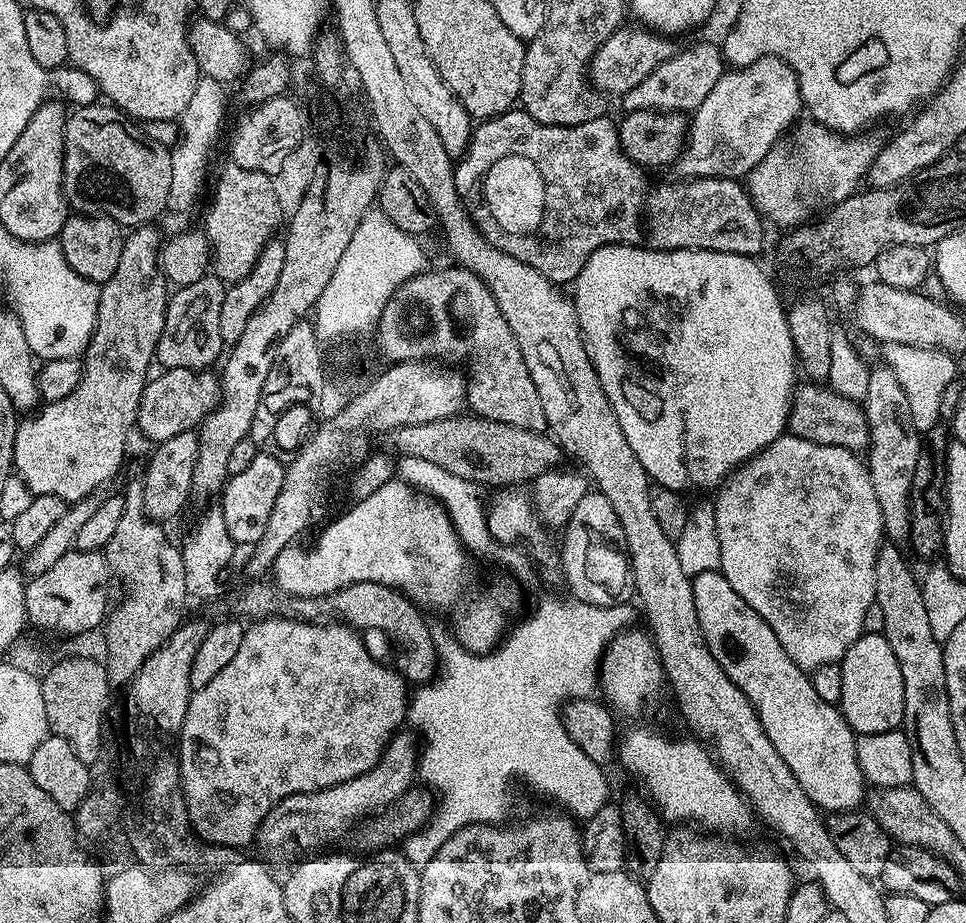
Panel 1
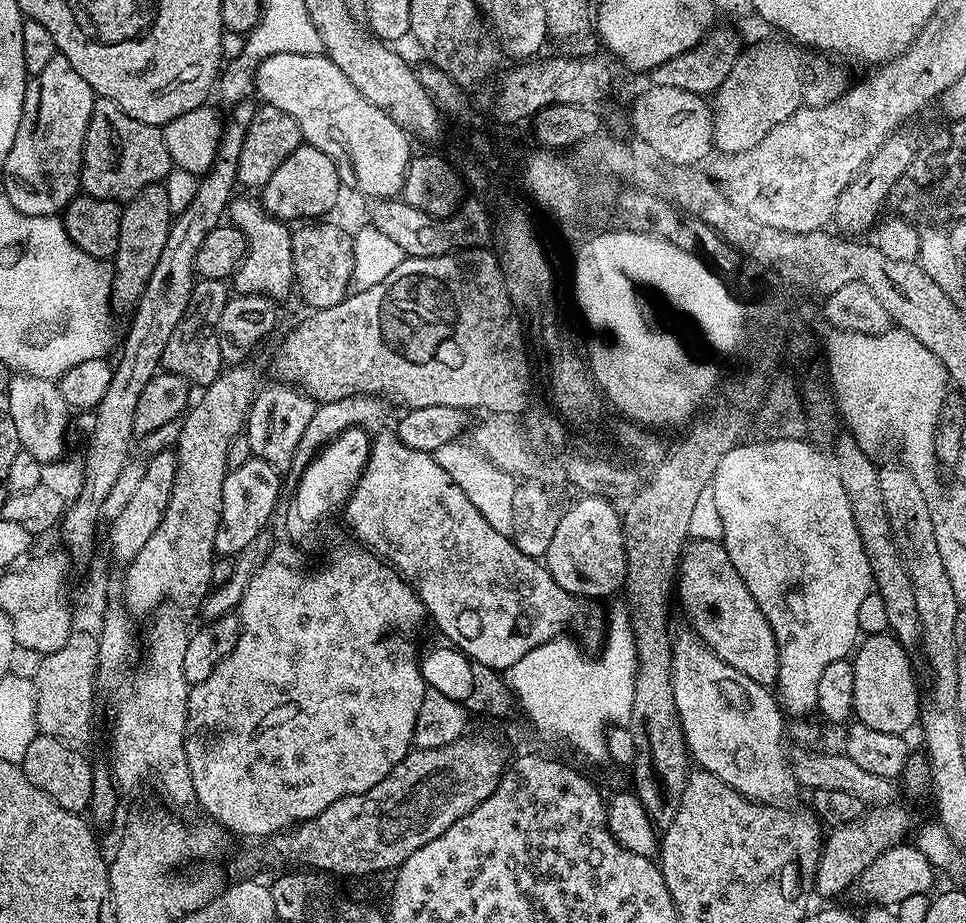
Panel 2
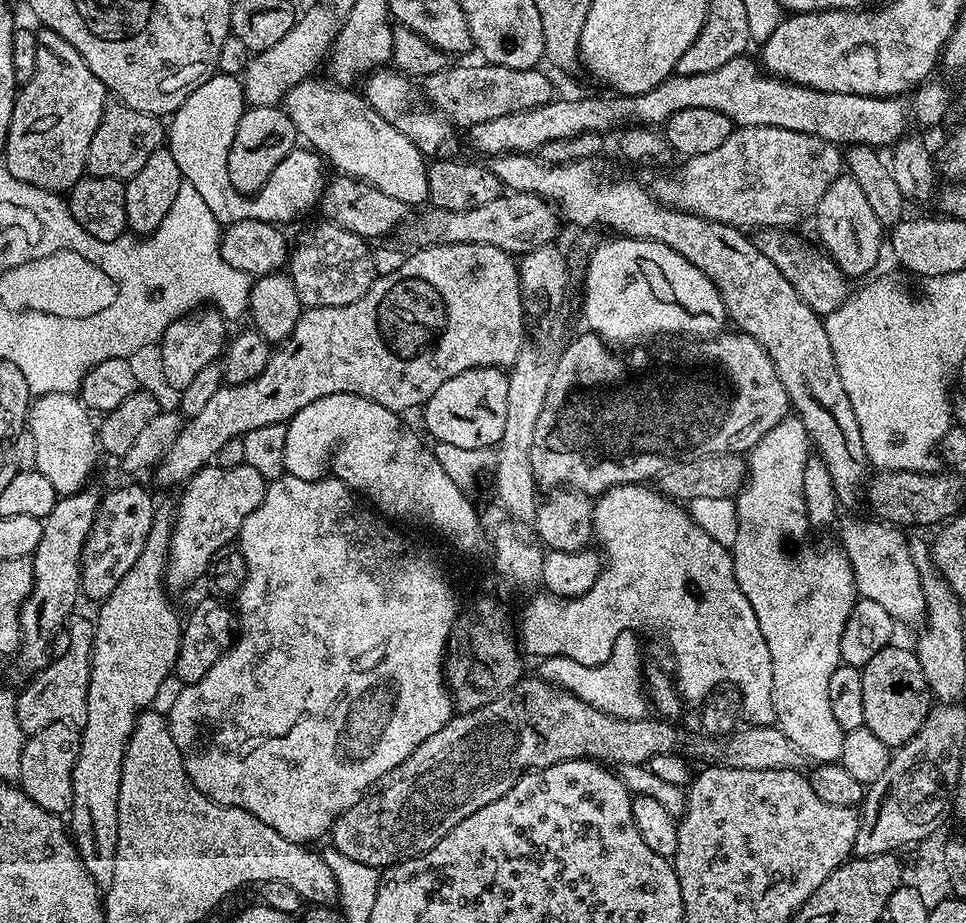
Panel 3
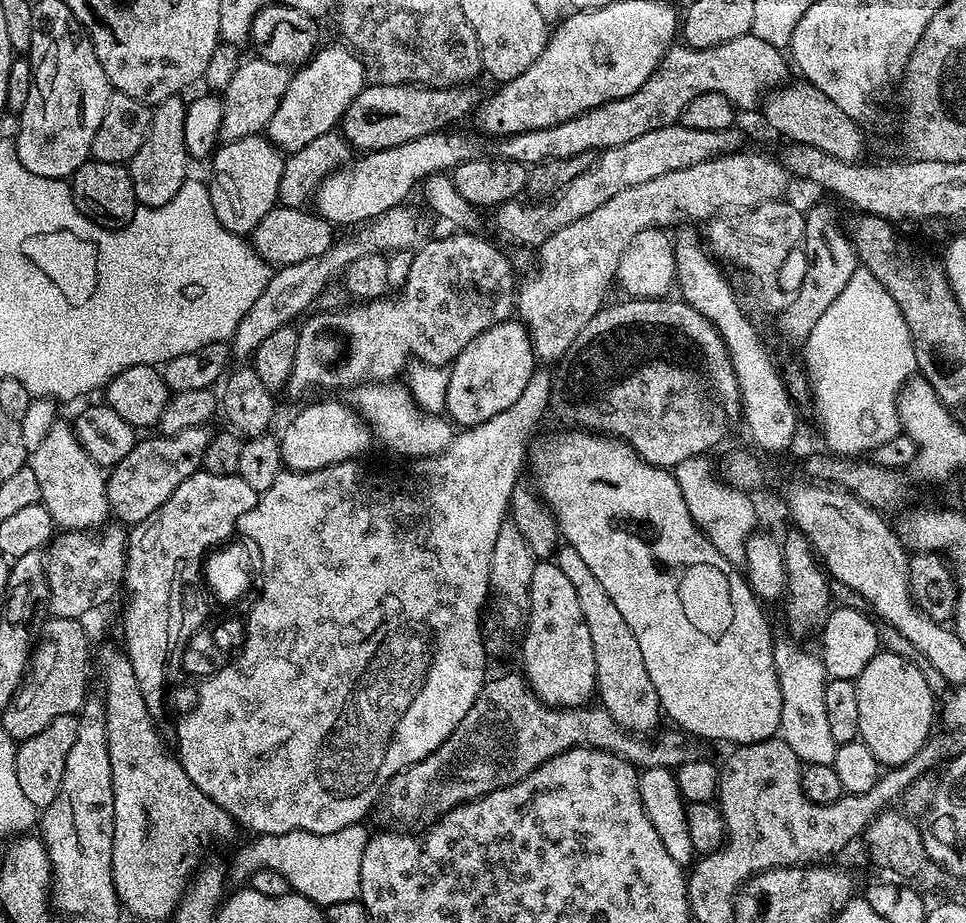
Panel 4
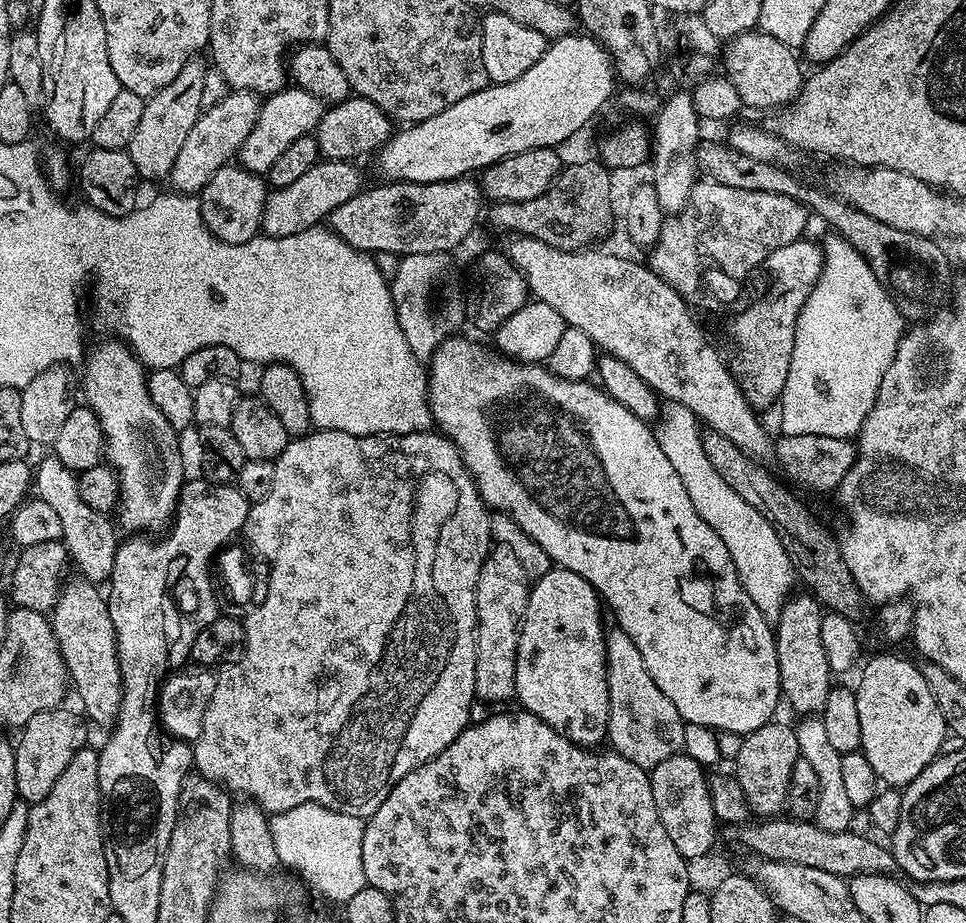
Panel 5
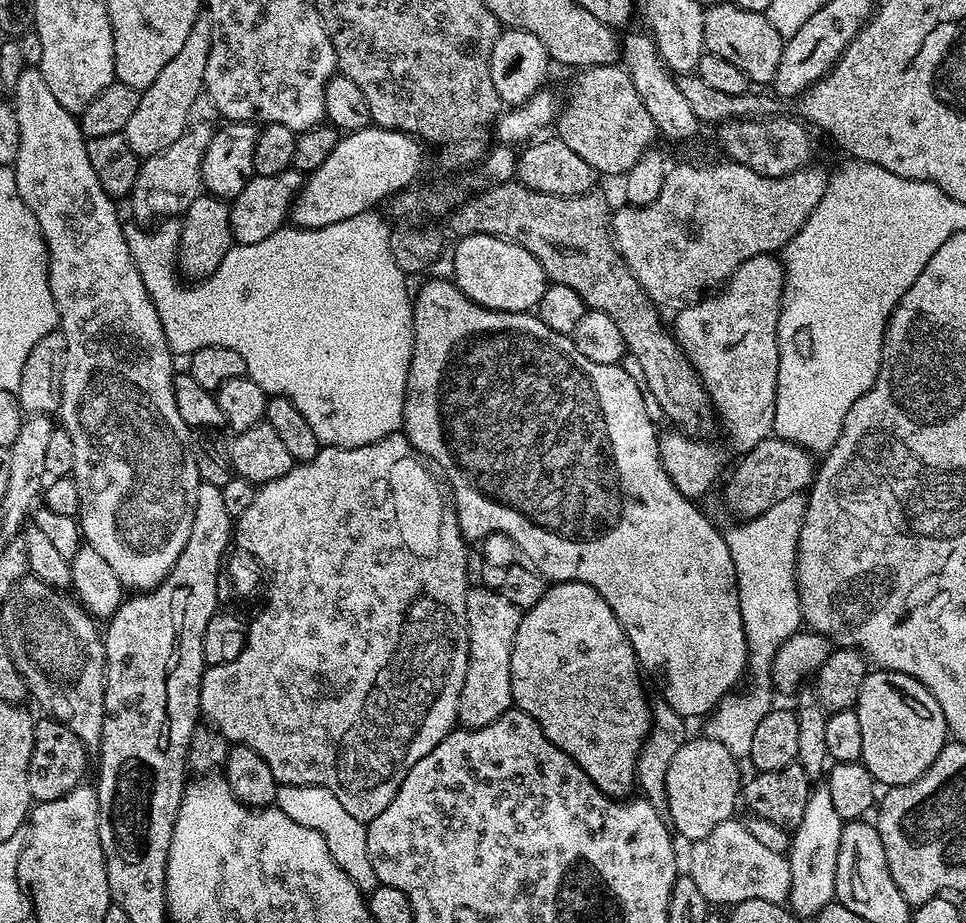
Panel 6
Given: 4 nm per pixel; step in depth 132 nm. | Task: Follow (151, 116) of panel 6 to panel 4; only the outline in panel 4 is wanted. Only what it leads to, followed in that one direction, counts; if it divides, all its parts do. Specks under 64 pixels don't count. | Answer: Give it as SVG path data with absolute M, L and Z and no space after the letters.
M171 96L152 108L152 121L146 134L146 142L142 142L138 154L134 154L134 158L126 165L134 182L137 205L146 208L166 206L166 202L170 202L170 198L174 198L174 194L182 190L185 180L189 179L190 157L186 150L188 104L182 101L180 96Z

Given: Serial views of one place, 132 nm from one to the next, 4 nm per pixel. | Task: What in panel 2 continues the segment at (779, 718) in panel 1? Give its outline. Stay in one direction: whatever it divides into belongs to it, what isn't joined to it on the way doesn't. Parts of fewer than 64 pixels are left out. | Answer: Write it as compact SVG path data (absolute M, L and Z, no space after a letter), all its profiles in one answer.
M712 546L685 551L678 565L678 604L688 615L691 631L703 640L715 656L734 670L765 686L775 685L780 655L776 639L750 590L734 570L728 555Z

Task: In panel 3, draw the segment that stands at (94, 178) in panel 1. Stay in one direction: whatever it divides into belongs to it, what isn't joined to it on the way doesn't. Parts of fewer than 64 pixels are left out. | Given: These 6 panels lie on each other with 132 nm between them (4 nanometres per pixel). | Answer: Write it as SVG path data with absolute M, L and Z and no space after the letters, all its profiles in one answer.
M109 99L104 105L102 122L98 122L94 138L90 138L87 175L126 182L131 176L138 174L138 170L142 170L146 158L150 158L154 150L161 148L165 140L166 124L161 117L151 116L142 110L134 110L121 100Z

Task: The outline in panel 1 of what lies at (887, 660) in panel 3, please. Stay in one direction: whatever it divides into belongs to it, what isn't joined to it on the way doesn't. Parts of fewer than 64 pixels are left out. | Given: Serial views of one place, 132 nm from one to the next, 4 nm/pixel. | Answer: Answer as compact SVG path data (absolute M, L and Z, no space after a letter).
M864 632L852 643L850 650L846 650L839 666L842 670L842 698L838 707L853 733L865 736L897 731L904 723L904 687L902 670L898 666L898 658L894 658L894 650L890 650L890 642L886 642L881 633Z

